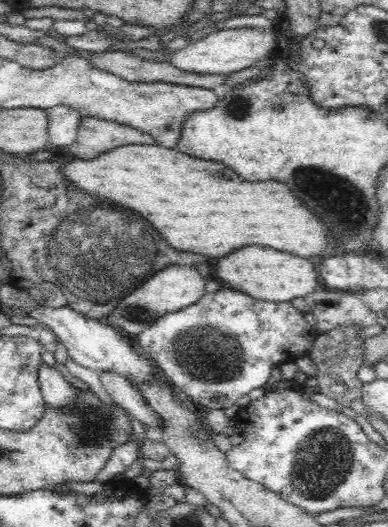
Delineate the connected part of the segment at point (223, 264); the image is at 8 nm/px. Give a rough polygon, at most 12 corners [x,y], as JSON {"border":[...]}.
{"border":[[262,245],[216,263],[219,282],[278,303],[318,289],[308,259]]}

